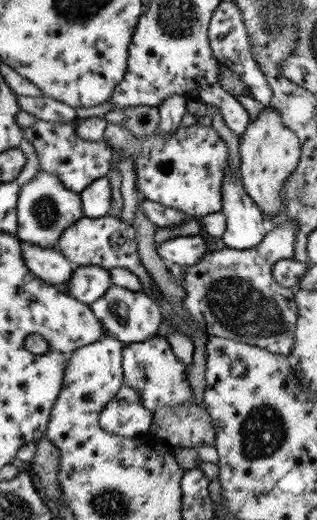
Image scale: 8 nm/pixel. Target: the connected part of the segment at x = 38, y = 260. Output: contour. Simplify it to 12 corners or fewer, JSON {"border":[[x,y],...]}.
{"border":[[20,241],[25,266],[62,288],[75,265],[56,248]]}

